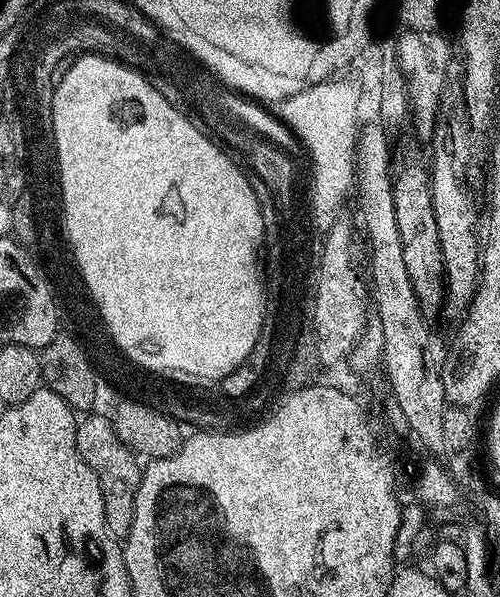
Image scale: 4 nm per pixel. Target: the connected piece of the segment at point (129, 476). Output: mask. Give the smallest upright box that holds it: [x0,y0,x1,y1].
[76,415,142,539]

